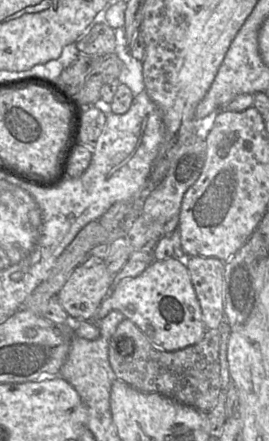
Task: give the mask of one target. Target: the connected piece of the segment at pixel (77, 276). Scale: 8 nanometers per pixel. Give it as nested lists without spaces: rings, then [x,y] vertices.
[[[103,261],[77,266],[57,294],[57,300],[72,320],[92,321],[103,299],[112,290],[112,276]]]

